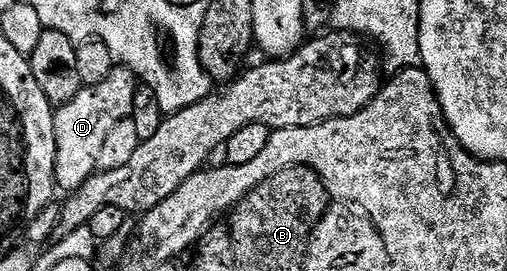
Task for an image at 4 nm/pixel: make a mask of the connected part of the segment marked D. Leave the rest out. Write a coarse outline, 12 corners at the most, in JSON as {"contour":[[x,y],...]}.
{"contour":[[123,67],[56,115],[56,184],[97,172],[106,135],[131,118],[138,79]]}

